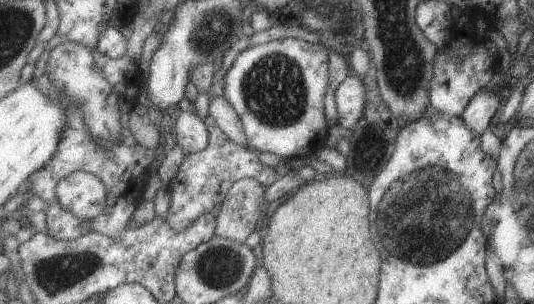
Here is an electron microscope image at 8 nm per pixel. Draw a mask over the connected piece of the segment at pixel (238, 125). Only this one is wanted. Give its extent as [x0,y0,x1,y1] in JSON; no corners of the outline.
[210,96,249,146]

